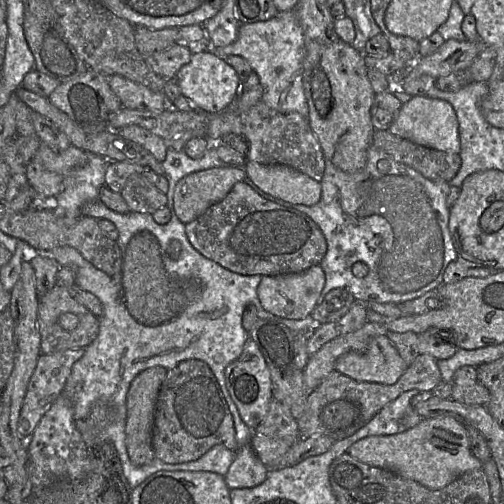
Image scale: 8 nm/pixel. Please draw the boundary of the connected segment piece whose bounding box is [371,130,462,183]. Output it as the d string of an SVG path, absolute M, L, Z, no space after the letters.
M375 130L371 145L432 181L449 183L462 164L460 153L447 153L427 148L396 136L389 130Z

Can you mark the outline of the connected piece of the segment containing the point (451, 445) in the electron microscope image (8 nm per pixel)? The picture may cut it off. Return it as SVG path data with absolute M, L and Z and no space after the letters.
M452 417L422 419L417 425L395 435L369 436L354 443L347 453L354 459L369 466L389 470L401 477L416 481L431 489L441 489L463 473L481 469L483 463L471 452L466 427Z

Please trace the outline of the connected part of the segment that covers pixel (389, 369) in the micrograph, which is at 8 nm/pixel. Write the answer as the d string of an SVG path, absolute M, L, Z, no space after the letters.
M377 336L365 351L349 352L339 357L334 369L360 382L391 385L407 370L408 365L387 336Z

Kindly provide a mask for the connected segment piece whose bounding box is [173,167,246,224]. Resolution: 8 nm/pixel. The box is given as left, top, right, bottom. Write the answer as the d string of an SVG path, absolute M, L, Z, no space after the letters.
M217 167L191 173L175 186L173 207L179 220L188 224L210 206L223 200L233 186L244 181L242 167Z

